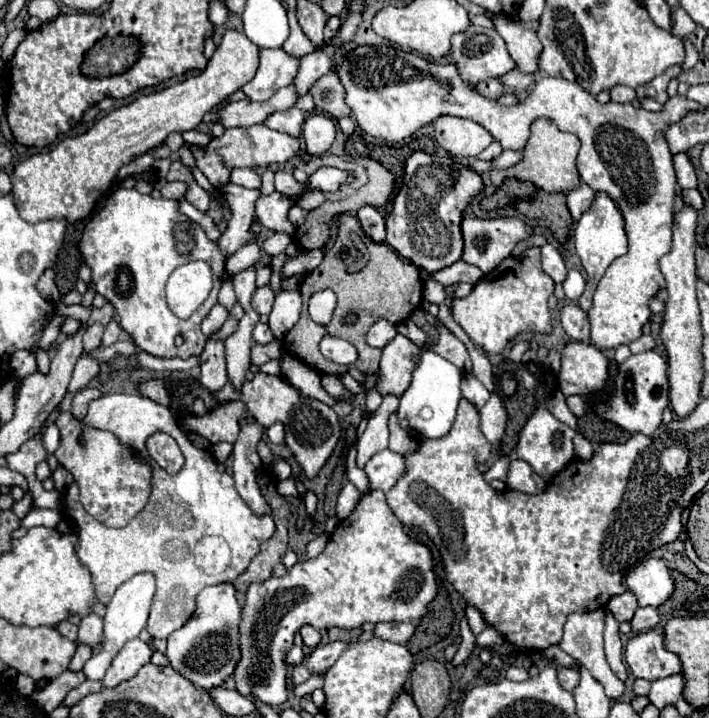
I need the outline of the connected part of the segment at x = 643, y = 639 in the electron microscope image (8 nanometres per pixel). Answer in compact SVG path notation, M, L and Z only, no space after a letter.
M644 631L632 637L626 645L624 657L632 675L646 681L656 681L680 673L680 661L676 655L664 649L662 633L658 631Z

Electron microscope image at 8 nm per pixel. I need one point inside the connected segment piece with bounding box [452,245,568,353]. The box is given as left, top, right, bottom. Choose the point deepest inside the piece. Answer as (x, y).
(512, 299)

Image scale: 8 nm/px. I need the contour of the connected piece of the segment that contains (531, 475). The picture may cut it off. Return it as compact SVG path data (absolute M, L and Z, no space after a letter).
M512 457L510 459L510 467L508 467L508 477L506 477L506 485L510 489L516 491L524 491L524 493L540 493L546 487L546 481L522 459Z

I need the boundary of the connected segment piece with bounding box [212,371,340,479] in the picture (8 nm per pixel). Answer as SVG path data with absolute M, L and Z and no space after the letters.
M258 371L254 375L254 379L244 381L244 385L240 389L236 389L228 381L220 391L212 393L212 397L218 403L236 401L236 399L244 401L262 427L270 427L274 421L282 421L286 425L286 445L292 449L296 461L300 463L300 467L308 479L312 479L322 469L322 465L326 463L326 459L330 457L330 453L334 451L334 447L340 439L340 423L338 423L338 417L332 411L332 407L328 407L326 403L322 403L318 399L308 399L308 397L298 395L298 391L294 387L288 387L288 383L284 383L284 379L280 379L276 375L266 375L266 373Z

